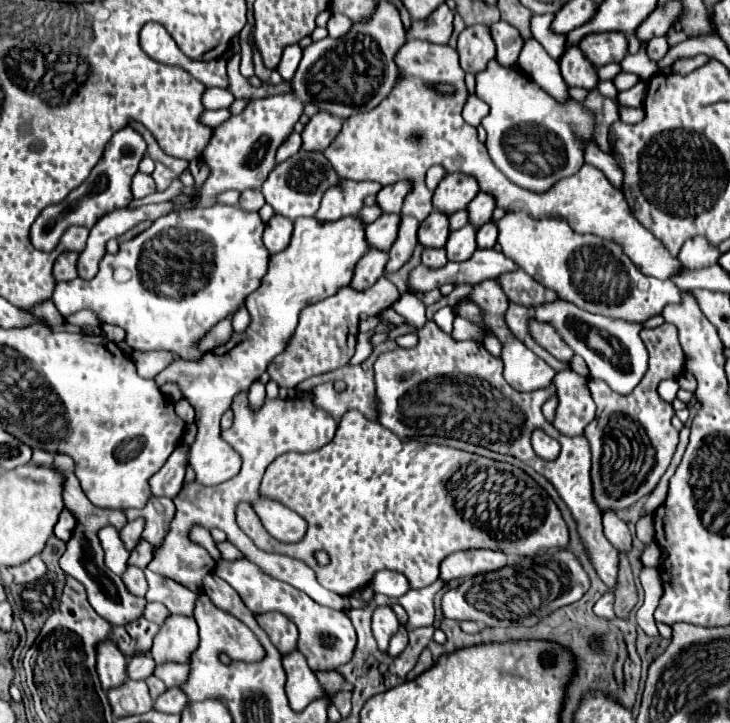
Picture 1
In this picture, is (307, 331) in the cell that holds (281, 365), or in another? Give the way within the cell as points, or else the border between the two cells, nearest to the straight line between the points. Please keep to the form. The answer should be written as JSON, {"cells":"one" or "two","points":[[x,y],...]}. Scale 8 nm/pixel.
{"cells":"one","points":[[294,349]]}

